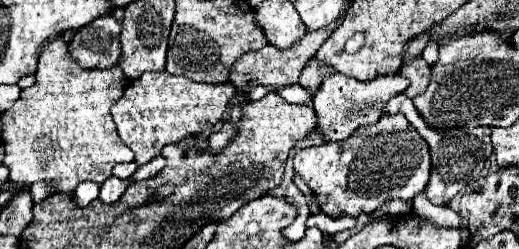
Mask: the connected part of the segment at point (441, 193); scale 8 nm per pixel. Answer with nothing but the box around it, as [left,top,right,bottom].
[387,95,493,205]

